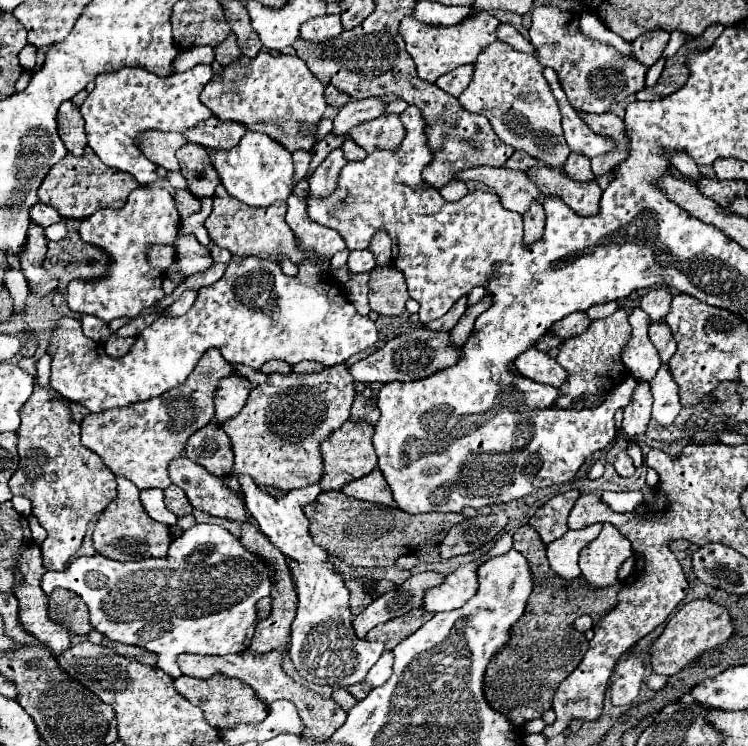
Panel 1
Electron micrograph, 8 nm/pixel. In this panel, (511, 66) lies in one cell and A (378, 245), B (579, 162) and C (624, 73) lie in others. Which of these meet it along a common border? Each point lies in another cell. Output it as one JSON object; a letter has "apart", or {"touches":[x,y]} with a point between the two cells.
{"A":"apart","B":{"touches":[566,159]},"C":{"touches":[539,61]}}

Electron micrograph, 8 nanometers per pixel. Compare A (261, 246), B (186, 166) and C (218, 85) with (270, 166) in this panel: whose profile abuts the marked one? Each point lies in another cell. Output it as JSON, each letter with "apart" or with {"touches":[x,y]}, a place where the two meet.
{"A":{"touches":[248,203]},"B":{"touches":[214,168]},"C":{"touches":[271,139]}}

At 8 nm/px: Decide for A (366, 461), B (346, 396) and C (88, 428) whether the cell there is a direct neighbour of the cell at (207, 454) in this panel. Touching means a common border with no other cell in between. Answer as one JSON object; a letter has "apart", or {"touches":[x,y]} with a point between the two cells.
{"A":"apart","B":{"touches":[230,444]},"C":{"touches":[192,434]}}

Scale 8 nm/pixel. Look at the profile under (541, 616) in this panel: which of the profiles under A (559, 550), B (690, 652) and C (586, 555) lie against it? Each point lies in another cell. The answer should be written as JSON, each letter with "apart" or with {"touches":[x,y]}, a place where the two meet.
{"A":{"touches":[554,571]},"B":"apart","C":{"touches":[595,586]}}

